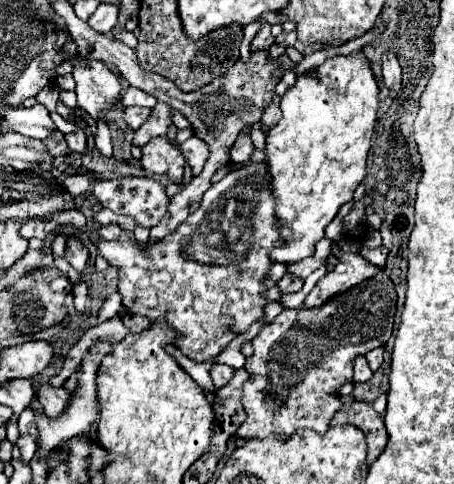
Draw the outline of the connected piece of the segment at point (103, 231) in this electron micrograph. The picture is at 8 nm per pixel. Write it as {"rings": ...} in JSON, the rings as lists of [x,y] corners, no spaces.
{"rings":[[[109,224],[109,226],[99,228],[99,238],[101,240],[117,240],[119,236],[121,236],[121,228],[117,224]]]}

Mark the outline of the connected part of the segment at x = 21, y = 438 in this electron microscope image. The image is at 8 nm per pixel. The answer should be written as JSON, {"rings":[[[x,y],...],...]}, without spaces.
{"rings":[[[19,434],[19,436],[17,436],[17,440],[15,440],[15,446],[19,446],[23,462],[29,462],[29,460],[31,460],[31,456],[35,456],[37,440],[35,440],[35,436],[33,436],[33,434]]]}

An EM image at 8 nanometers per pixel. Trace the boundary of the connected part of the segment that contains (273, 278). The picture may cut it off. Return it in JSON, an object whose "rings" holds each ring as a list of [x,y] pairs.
{"rings":[[[275,263],[274,266],[267,272],[264,287],[270,289],[275,285],[285,274],[286,274],[287,265],[281,263]]]}

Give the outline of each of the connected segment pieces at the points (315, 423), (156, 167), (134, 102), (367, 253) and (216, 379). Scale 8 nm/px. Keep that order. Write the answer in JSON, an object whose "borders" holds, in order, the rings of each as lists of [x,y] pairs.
{"borders":[[[[385,272],[335,296],[323,308],[283,310],[253,340],[253,356],[245,370],[251,374],[243,384],[241,404],[247,412],[249,438],[257,432],[289,438],[297,430],[309,428],[325,434],[333,414],[339,410],[339,388],[351,382],[353,360],[373,348],[385,346],[391,338],[397,292]]],[[[163,136],[153,138],[147,146],[141,148],[143,158],[141,158],[141,166],[147,174],[159,174],[167,178],[171,178],[175,184],[181,184],[183,180],[183,170],[185,170],[185,160],[181,156],[181,152]]],[[[127,88],[119,100],[125,108],[129,106],[147,106],[147,108],[153,108],[157,104],[157,100],[153,100],[153,96],[141,92],[139,88]]],[[[383,245],[374,249],[368,248],[367,246],[362,246],[360,251],[360,254],[366,260],[380,268],[385,268],[388,253],[389,251]]],[[[213,364],[209,374],[211,374],[211,382],[213,382],[213,386],[215,386],[215,388],[221,388],[221,386],[225,386],[225,384],[233,378],[234,371],[230,366]]]]}

